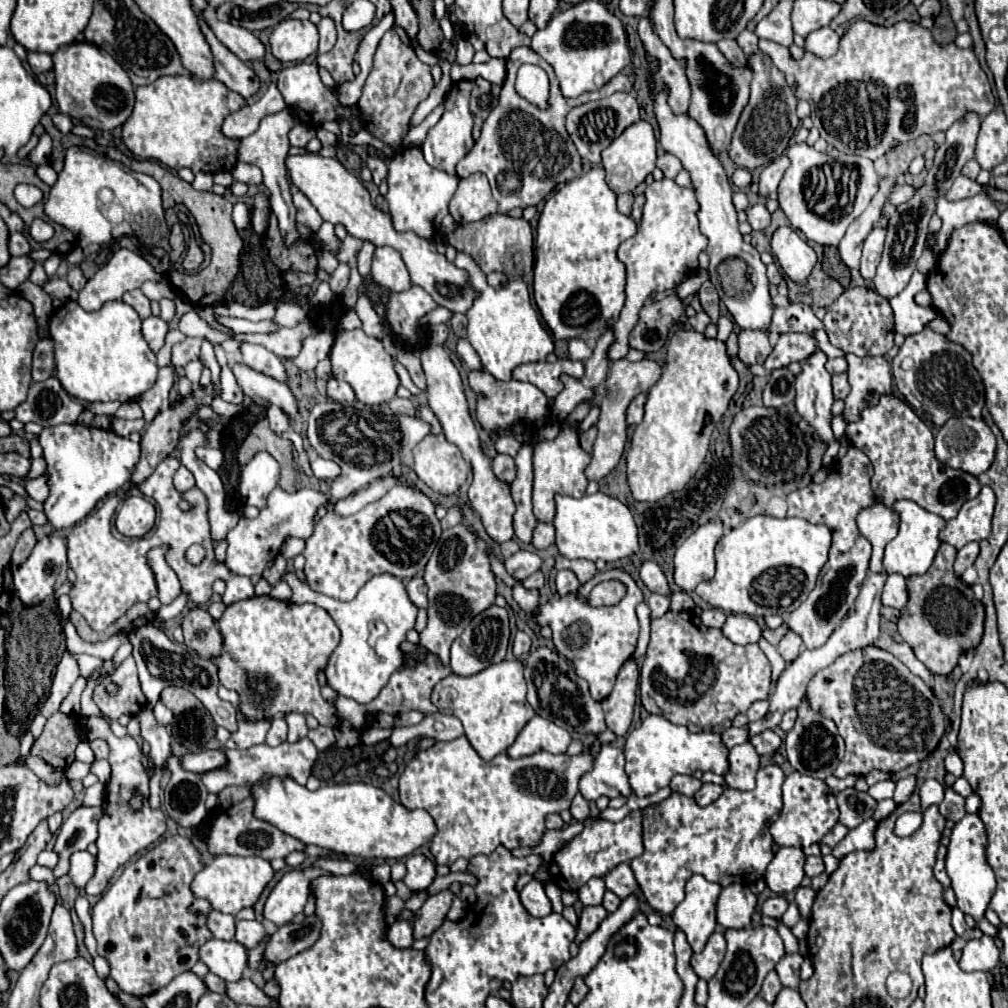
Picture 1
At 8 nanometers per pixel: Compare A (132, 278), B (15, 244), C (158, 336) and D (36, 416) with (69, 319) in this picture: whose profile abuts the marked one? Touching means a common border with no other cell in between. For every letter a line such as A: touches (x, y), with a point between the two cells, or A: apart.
A: touches (95, 310)
B: apart
C: touches (146, 340)
D: touches (62, 386)

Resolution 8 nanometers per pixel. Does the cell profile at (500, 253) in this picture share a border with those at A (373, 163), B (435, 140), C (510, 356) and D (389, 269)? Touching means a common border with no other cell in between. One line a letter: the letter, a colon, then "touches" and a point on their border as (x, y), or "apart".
A: apart
B: apart
C: touches (474, 260)
D: apart

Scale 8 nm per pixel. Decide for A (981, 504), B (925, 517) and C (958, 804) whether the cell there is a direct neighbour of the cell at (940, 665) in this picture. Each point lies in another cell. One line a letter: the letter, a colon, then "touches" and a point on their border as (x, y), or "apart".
A: touches (950, 544)
B: touches (929, 566)
C: apart

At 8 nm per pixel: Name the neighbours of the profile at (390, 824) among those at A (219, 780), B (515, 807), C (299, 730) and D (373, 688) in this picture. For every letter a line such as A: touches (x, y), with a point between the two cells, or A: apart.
A: touches (279, 776)
B: touches (428, 814)
C: apart
D: apart

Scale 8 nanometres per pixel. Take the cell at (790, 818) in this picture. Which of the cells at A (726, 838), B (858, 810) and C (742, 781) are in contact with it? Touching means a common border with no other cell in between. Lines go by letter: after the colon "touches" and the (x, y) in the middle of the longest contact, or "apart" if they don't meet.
A: touches (780, 809)
B: touches (837, 807)
C: apart

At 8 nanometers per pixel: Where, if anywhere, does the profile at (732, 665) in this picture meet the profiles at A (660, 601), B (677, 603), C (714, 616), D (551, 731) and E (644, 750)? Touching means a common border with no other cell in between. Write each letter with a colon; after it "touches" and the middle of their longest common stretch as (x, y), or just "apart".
A: touches (660, 616)
B: touches (680, 611)
C: touches (706, 625)
D: apart
E: touches (685, 725)

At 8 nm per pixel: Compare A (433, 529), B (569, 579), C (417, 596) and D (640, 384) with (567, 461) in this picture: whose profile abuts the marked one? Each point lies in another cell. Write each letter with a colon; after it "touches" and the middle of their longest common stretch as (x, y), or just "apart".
A: apart
B: apart
C: apart
D: touches (586, 467)

